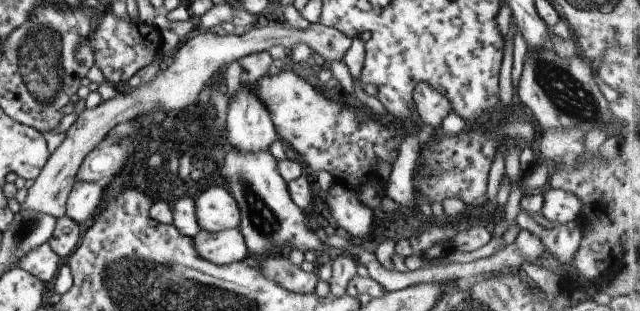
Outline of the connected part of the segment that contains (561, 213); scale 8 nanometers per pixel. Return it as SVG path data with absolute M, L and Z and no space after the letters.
M551 189L543 194L541 213L551 222L565 225L579 217L582 206L582 202L574 194Z

